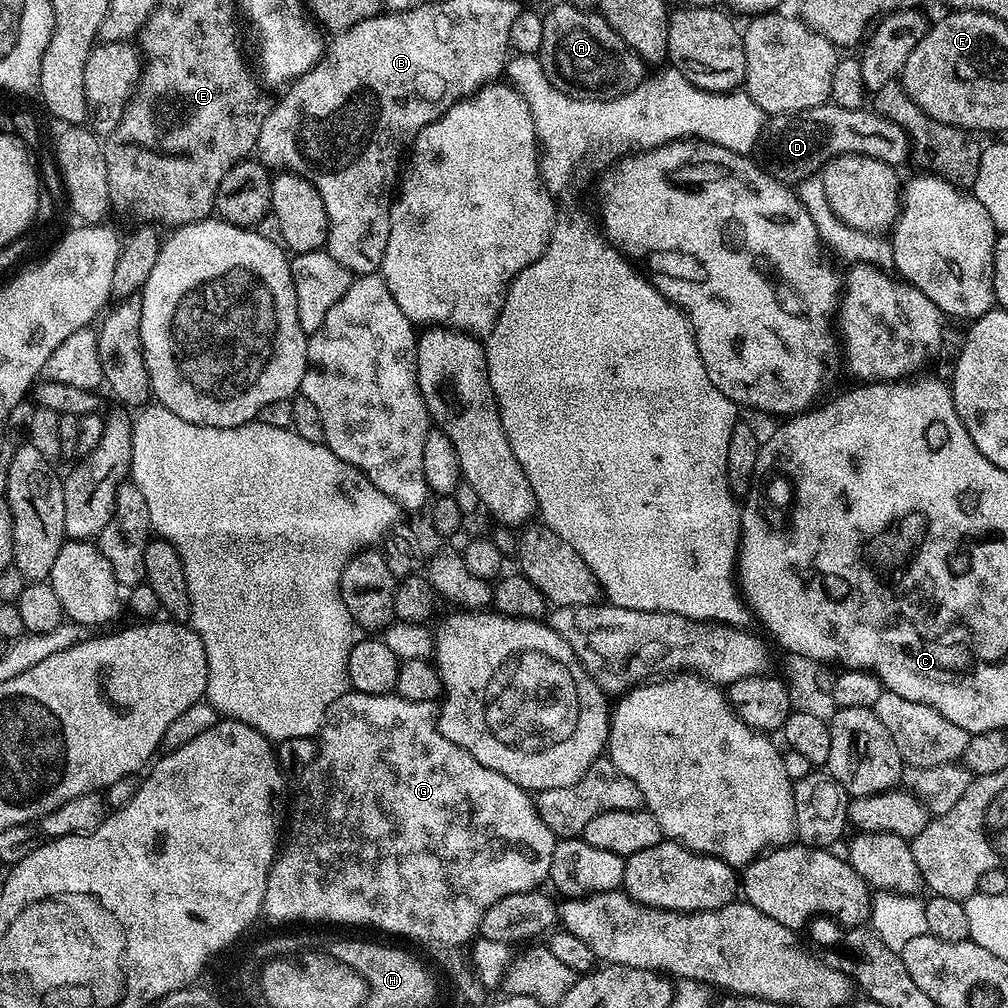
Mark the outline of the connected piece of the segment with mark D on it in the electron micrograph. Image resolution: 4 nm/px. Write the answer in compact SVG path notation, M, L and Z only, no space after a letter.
M833 107L831 111L825 114L824 120L816 116L820 114L785 116L777 119L773 128L771 125L767 129L762 140L765 160L763 163L783 184L796 186L799 180L804 180L807 176L815 177L829 160L839 155L869 156L893 166L901 166L900 164L910 160L912 142L908 139L906 130L902 130L902 126L882 118L867 107Z

